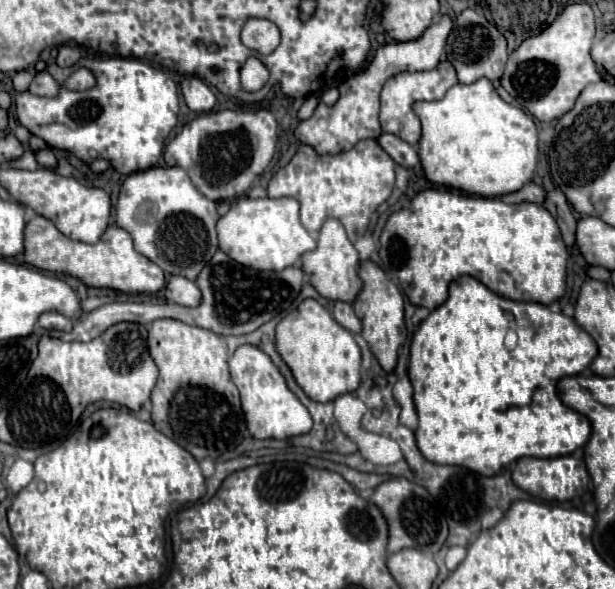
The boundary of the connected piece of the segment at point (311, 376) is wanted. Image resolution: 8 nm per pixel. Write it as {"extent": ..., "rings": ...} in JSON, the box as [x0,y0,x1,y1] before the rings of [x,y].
{"extent":[276,298,362,402],"rings":[[[312,298],[304,300],[276,326],[276,350],[290,366],[300,388],[316,402],[332,402],[346,392],[354,392],[360,384],[362,356],[354,336]]]}

